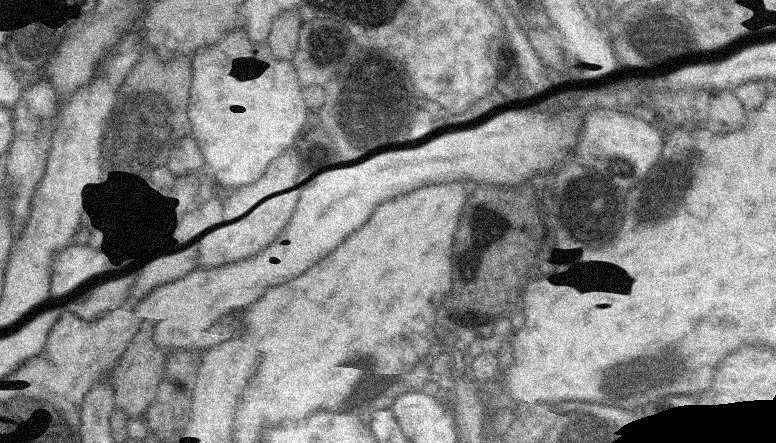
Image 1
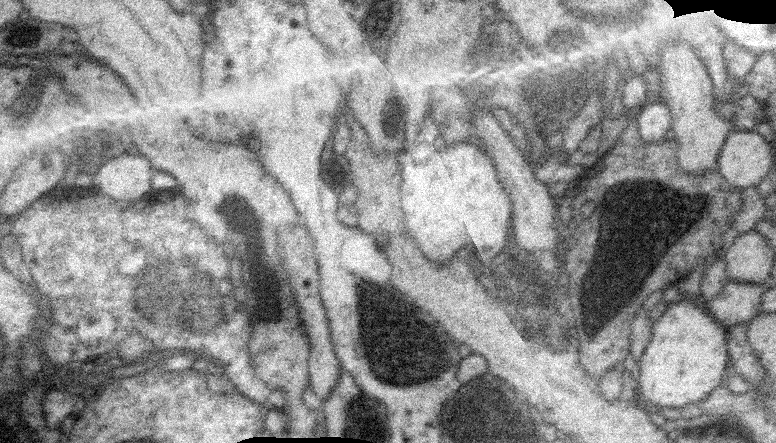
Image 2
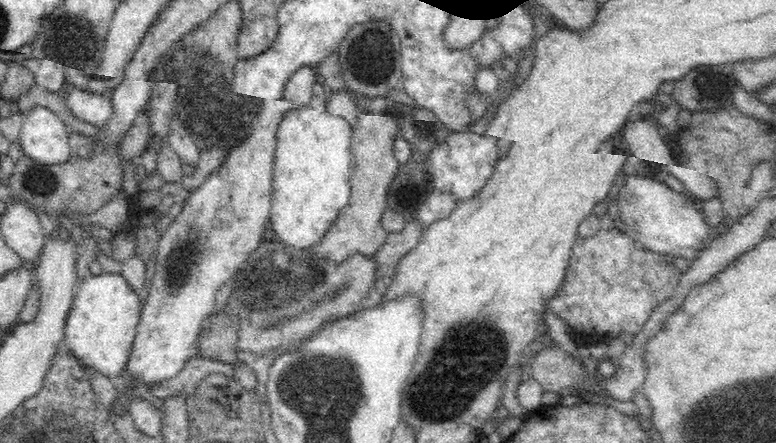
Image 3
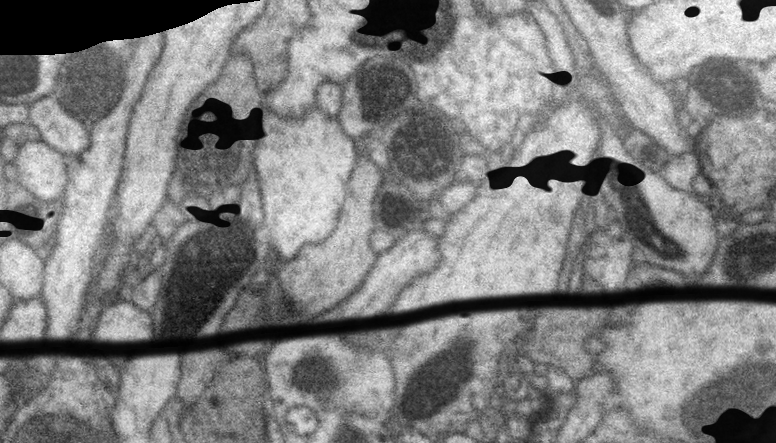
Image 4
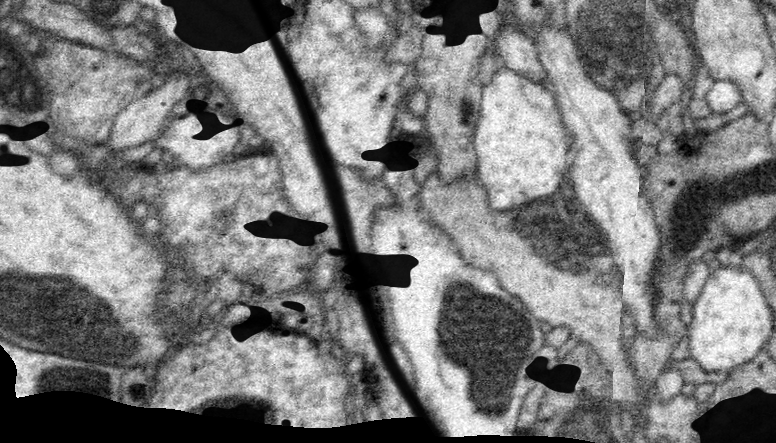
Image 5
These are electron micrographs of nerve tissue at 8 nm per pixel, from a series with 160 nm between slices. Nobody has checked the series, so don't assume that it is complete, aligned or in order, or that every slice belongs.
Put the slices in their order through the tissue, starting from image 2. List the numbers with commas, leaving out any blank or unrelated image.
2, 5, 3, 4, 1

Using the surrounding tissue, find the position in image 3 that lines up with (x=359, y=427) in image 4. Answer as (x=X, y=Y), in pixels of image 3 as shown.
(x=348, y=437)

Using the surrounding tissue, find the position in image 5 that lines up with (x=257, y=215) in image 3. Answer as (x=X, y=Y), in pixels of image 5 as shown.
(x=573, y=163)

